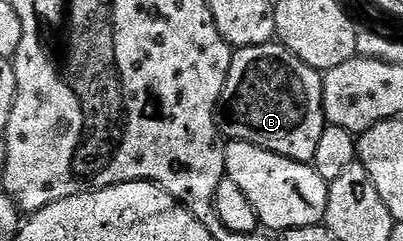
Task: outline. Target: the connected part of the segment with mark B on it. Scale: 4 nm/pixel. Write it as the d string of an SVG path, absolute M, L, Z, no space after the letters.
M278 42L236 48L231 57L225 86L221 90L215 125L228 141L249 142L253 146L261 146L261 150L281 154L302 164L311 164L317 154L321 134L328 125L323 109L323 76L317 69L305 66L301 58L294 56Z

